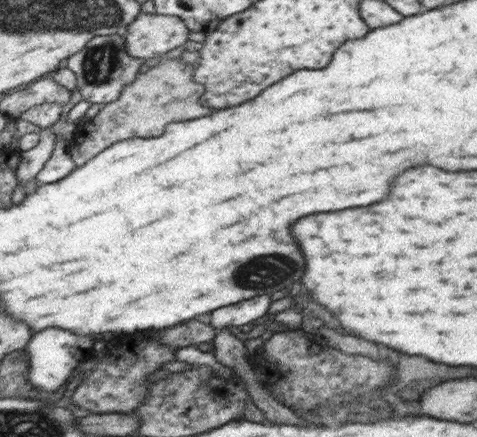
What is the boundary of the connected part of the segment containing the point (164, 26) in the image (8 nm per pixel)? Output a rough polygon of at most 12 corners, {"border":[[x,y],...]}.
{"border":[[140,13],[126,28],[132,57],[162,58],[189,28],[177,16]]}

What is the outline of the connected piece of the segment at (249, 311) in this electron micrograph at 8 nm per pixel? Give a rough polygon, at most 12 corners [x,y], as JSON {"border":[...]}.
{"border":[[272,298],[252,300],[210,312],[216,330],[239,328],[268,313]]}

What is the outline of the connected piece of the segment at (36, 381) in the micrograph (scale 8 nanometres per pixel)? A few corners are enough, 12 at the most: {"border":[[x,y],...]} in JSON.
{"border":[[44,328],[25,348],[26,377],[54,391],[74,376],[92,338]]}

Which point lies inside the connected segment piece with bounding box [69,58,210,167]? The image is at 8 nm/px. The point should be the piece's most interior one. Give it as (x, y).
(168, 92)

